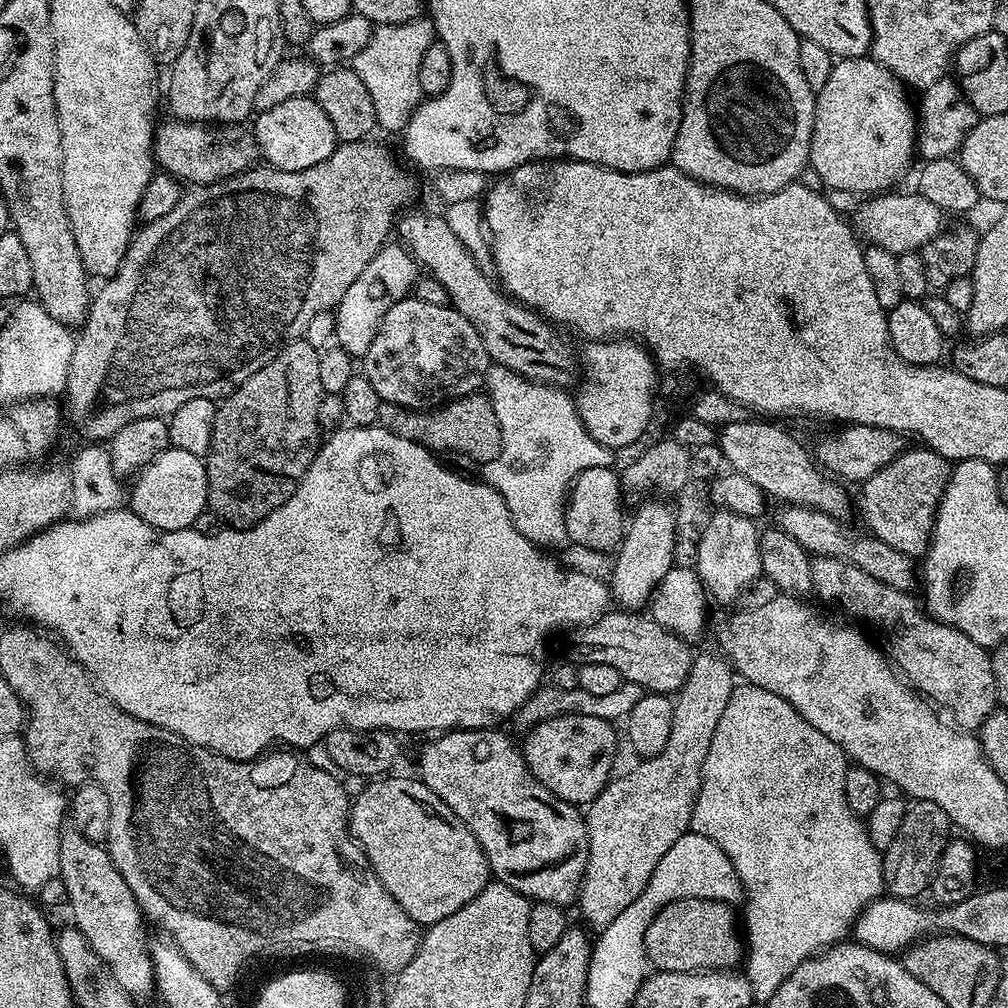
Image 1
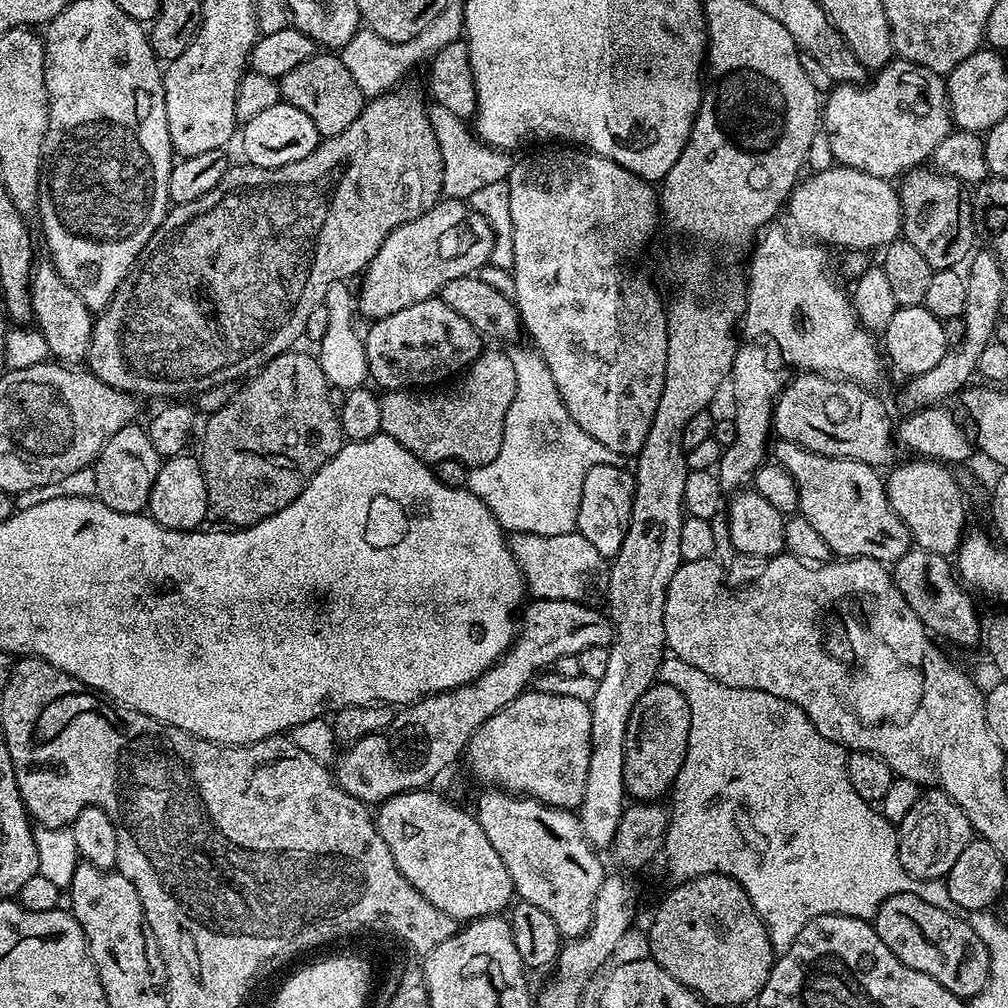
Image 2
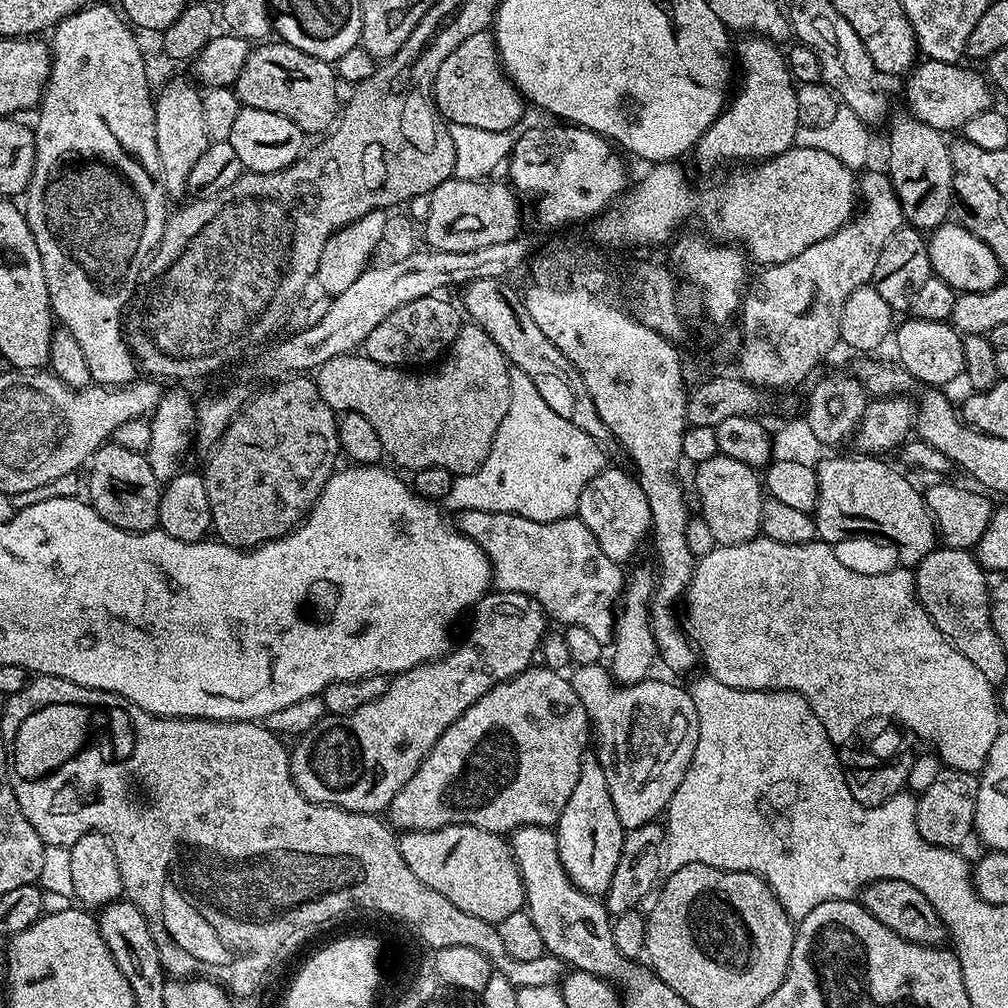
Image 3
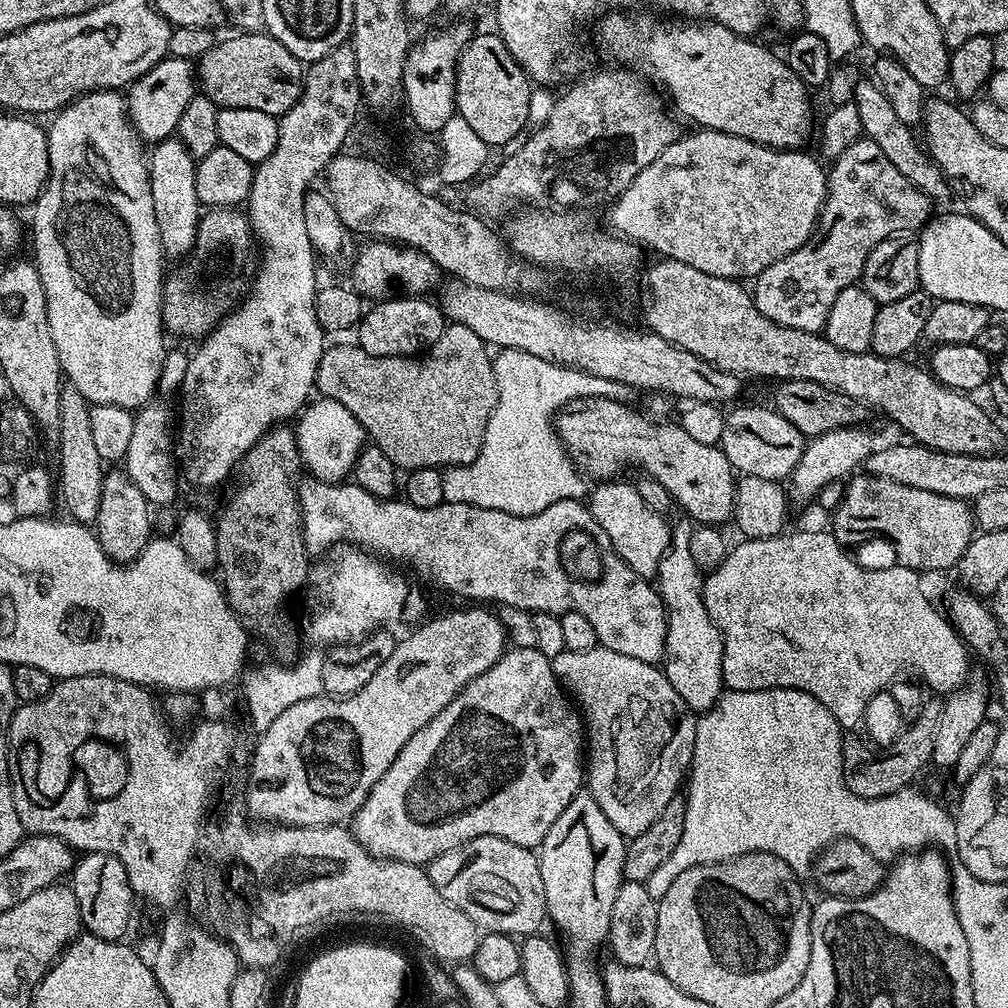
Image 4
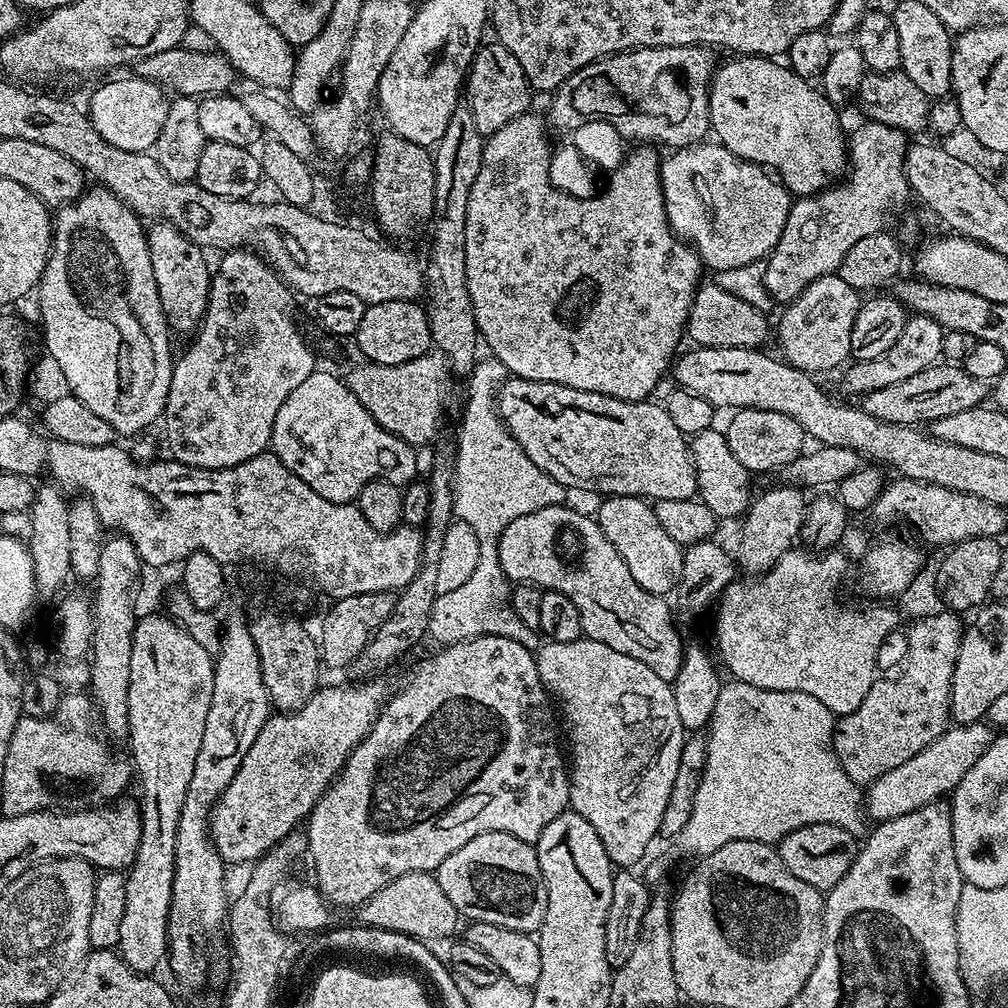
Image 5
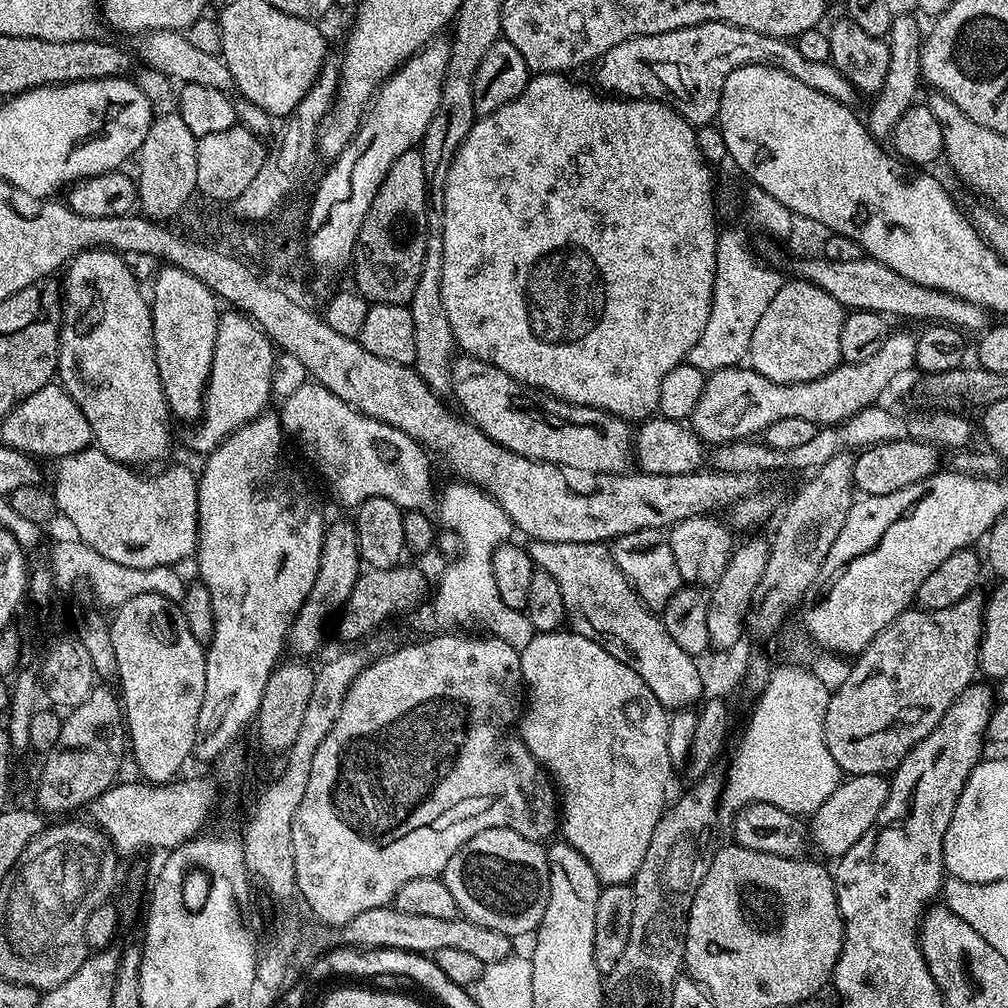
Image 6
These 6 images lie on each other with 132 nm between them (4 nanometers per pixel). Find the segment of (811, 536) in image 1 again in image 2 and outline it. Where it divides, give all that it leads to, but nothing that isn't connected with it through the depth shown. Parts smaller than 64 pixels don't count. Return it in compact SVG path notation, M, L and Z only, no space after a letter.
M913 546L891 565L890 571L892 581L896 583L898 590L902 590L902 598L906 598L910 610L918 614L929 633L935 634L941 641L949 640L960 648L972 648L981 643L982 620L980 624L976 604L971 600L973 597L958 579L949 557Z

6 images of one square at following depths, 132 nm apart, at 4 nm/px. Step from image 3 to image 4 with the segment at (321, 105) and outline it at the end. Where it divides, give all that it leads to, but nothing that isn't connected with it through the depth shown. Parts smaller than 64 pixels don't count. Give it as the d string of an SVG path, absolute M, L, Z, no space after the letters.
M267 31L240 32L232 34L229 40L221 39L198 61L198 88L210 102L216 104L217 109L241 108L242 110L262 110L262 114L270 114L277 118L285 116L298 102L298 98L304 89L304 78L306 75L305 65L282 42L278 42Z

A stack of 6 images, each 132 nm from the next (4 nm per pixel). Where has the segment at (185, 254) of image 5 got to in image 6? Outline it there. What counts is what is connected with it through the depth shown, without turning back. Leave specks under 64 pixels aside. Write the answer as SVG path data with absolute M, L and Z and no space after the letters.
M161 267L156 281L150 288L150 307L152 309L152 337L158 358L158 374L162 378L162 390L168 399L168 411L177 421L199 421L204 415L204 393L208 390L208 379L214 358L214 346L218 338L218 322L221 309L216 308L218 298L194 274L181 268Z

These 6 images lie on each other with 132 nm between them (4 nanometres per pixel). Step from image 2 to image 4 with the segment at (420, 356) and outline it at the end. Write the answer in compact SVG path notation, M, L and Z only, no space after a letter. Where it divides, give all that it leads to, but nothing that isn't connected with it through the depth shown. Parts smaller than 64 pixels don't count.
M400 294L395 298L384 298L365 311L364 317L360 320L355 329L355 339L362 350L371 356L418 356L428 351L442 338L446 327L446 317L439 303L428 301L428 298L421 298L416 294Z

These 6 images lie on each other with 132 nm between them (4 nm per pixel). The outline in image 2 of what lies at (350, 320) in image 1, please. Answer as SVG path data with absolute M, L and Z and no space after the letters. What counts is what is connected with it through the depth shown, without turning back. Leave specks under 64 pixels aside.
M441 199L428 212L418 218L398 226L382 242L378 254L364 269L358 288L358 312L361 317L369 316L375 322L390 314L398 314L398 310L406 310L406 306L414 306L423 300L433 299L446 282L454 278L471 276L479 273L483 264L487 265L491 258L491 250L495 246L495 234L491 224L480 213L476 213L463 199Z

